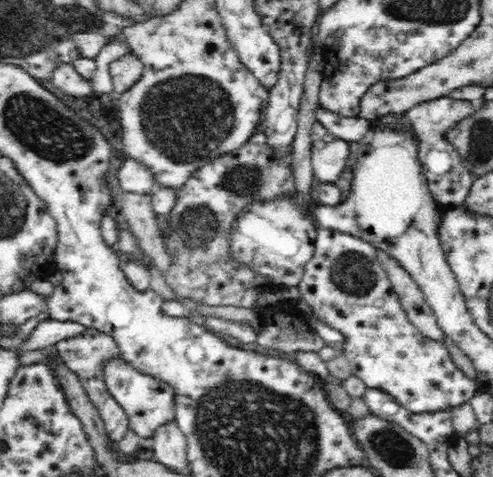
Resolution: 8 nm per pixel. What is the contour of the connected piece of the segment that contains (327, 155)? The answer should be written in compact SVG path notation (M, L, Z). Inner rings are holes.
M315 122L311 132L311 167L321 183L335 183L350 158L350 141L330 134Z

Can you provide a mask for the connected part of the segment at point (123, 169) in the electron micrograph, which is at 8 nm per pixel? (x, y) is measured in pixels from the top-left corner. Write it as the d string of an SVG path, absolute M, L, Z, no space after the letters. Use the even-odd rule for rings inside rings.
M132 157L125 158L120 164L116 176L118 184L124 192L148 194L156 188L147 166Z

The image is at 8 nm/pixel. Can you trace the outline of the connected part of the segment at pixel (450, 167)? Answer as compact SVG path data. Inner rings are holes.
M449 98L426 99L411 106L410 110L402 112L388 112L369 121L370 129L405 134L414 144L417 157L422 165L421 172L425 176L427 187L432 199L442 207L455 207L468 196L468 190L473 182L474 175L462 166L462 159L458 151L443 137L450 126L455 126L462 113L470 114L474 110L474 102Z

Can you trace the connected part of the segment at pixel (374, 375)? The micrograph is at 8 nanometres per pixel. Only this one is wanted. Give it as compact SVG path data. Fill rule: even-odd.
M320 226L315 229L314 256L304 267L298 284L300 299L346 336L346 348L342 353L349 360L352 375L361 378L367 387L378 387L392 395L411 414L434 413L473 402L476 395L474 380L456 367L444 346L424 337L410 322L394 285L381 267L374 246L353 234Z

